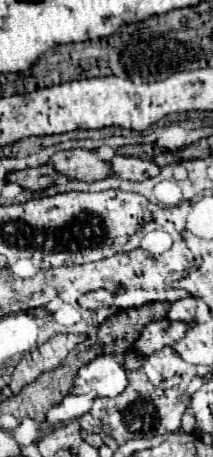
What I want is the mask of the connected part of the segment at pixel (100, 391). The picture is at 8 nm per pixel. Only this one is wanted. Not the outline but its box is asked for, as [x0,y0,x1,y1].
[70,355,128,397]

